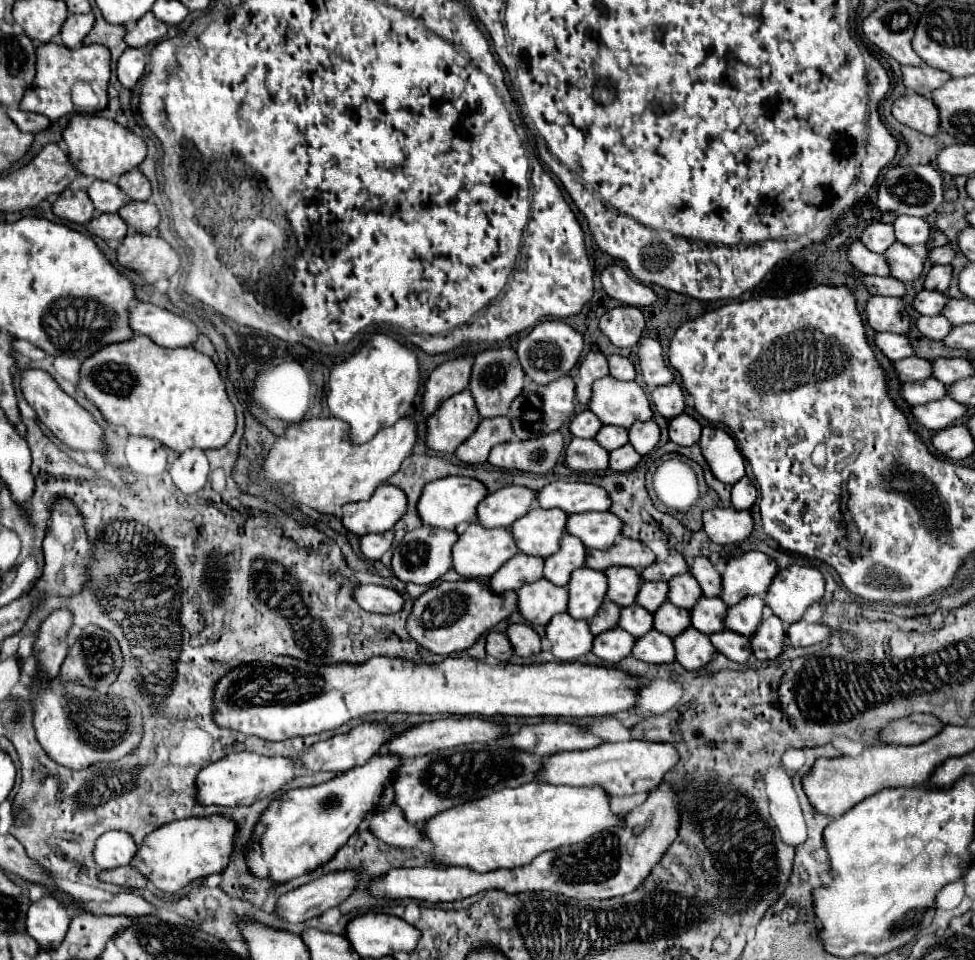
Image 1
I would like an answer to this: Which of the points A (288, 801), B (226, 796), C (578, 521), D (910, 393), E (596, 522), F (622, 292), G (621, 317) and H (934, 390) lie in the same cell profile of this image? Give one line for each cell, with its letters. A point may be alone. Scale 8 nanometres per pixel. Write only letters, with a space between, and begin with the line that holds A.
A
B
C E
D H
F
G

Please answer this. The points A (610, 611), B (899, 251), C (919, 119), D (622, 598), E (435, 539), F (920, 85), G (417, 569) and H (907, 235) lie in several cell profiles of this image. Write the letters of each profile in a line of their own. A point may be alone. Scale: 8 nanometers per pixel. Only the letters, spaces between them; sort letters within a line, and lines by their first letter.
A
B
C
D
E G
F
H

